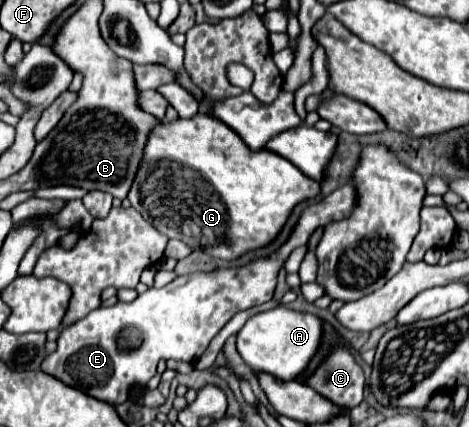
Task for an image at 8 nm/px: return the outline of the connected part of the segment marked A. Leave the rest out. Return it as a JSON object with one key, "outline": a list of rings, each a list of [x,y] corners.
{"outline":[[[273,307],[251,317],[237,333],[237,351],[257,371],[277,375],[279,379],[297,379],[317,355],[323,339],[323,321],[311,313]]]}

